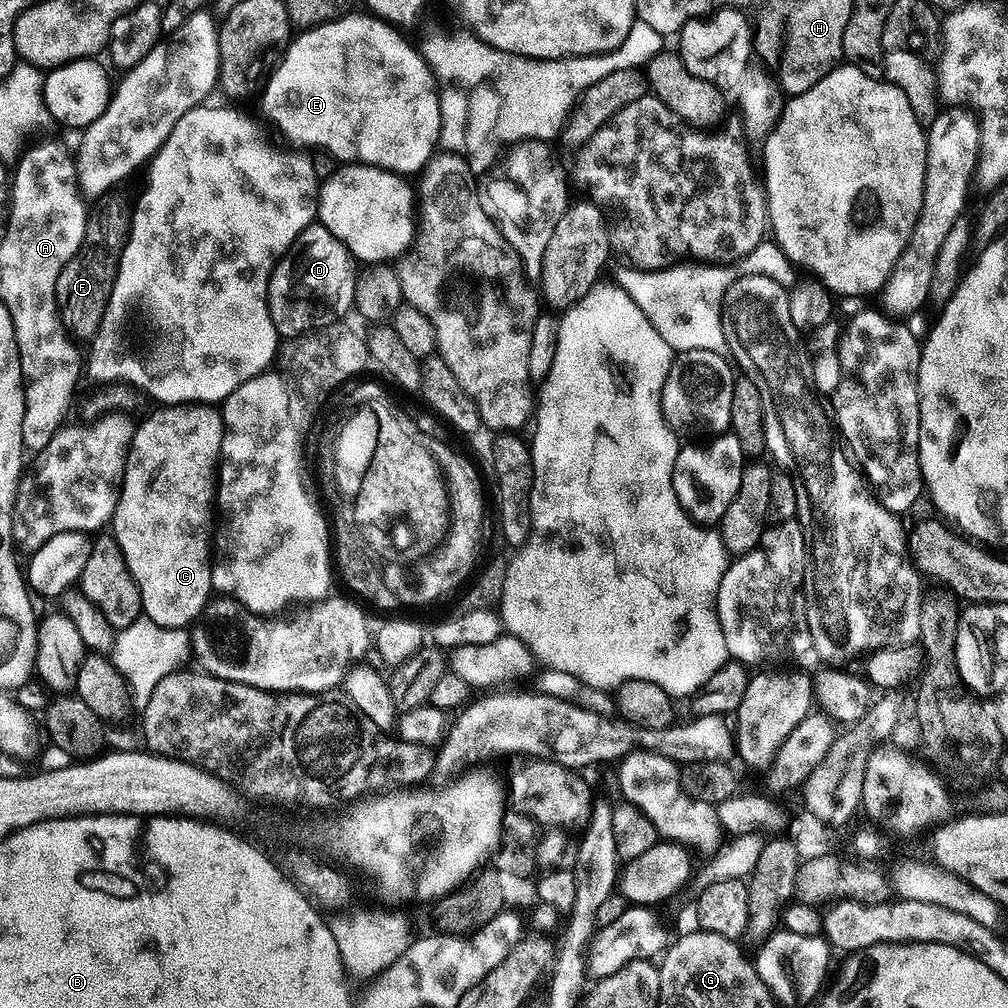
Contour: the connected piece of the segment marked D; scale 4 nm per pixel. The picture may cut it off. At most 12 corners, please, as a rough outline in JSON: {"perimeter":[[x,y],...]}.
{"perimeter":[[314,222],[277,260],[268,309],[280,338],[337,323],[358,268]]}

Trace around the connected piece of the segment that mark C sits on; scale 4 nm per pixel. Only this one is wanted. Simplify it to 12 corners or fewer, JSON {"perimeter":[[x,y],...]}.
{"perimeter":[[157,407],[126,449],[110,534],[143,615],[214,596],[224,422]]}

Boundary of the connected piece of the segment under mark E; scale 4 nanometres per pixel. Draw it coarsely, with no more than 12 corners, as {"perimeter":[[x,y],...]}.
{"perimeter":[[401,29],[289,39],[264,116],[297,149],[419,173],[440,93]]}

